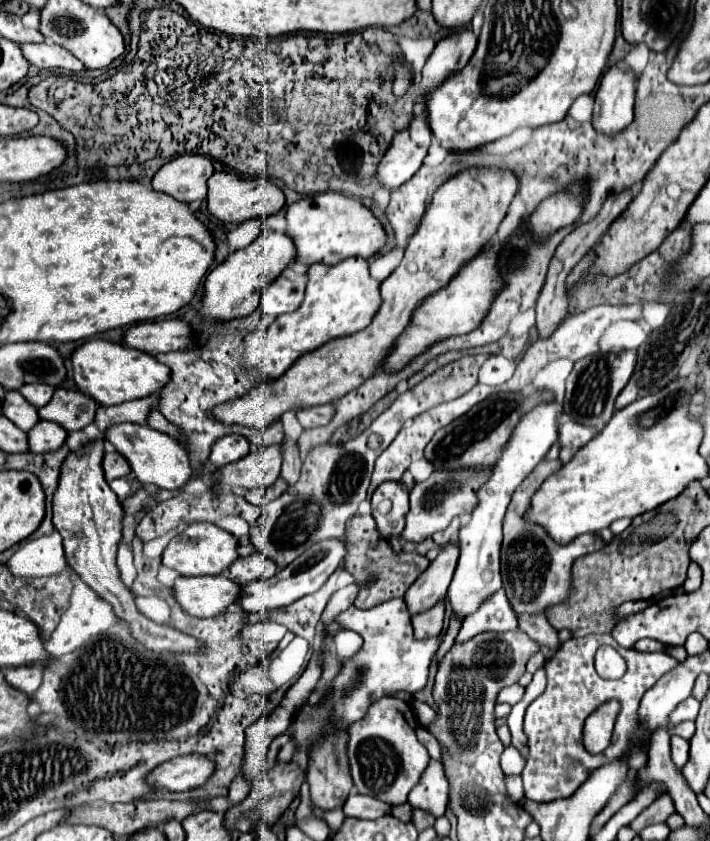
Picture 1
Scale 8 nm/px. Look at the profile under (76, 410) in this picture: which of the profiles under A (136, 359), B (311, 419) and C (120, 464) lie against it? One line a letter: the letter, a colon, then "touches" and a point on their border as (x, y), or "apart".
A: touches (89, 395)
B: apart
C: apart

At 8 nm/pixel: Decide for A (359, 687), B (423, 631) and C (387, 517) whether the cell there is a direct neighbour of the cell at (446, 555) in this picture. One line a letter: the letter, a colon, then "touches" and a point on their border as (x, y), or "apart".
A: touches (407, 606)
B: touches (429, 608)
C: apart

